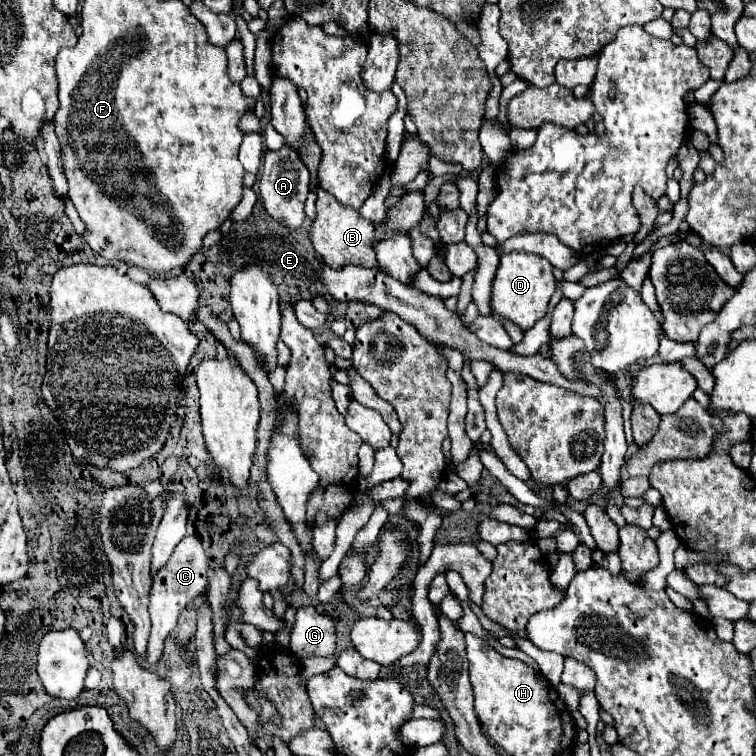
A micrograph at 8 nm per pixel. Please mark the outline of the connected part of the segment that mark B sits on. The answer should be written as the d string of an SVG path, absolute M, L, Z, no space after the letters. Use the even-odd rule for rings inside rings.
M318 188L316 196L318 196L316 218L312 222L310 242L314 250L322 256L324 264L328 264L334 270L344 268L348 264L356 264L364 268L378 268L378 260L374 252L374 224L366 220L364 216L360 216L356 208L338 204L338 200L334 200L334 196L324 192L322 188Z

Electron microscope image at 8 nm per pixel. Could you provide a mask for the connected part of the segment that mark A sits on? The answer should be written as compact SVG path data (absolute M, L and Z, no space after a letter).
M284 146L276 152L266 152L264 164L262 164L262 176L260 176L260 194L264 200L264 208L274 216L276 222L284 224L286 228L294 230L300 228L304 222L304 200L308 194L308 184L310 184L310 172L298 152L290 146Z

